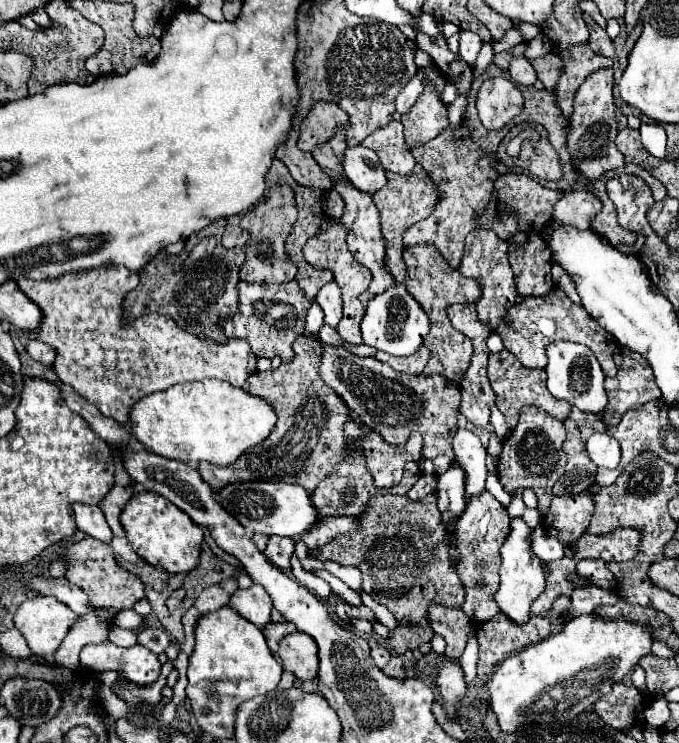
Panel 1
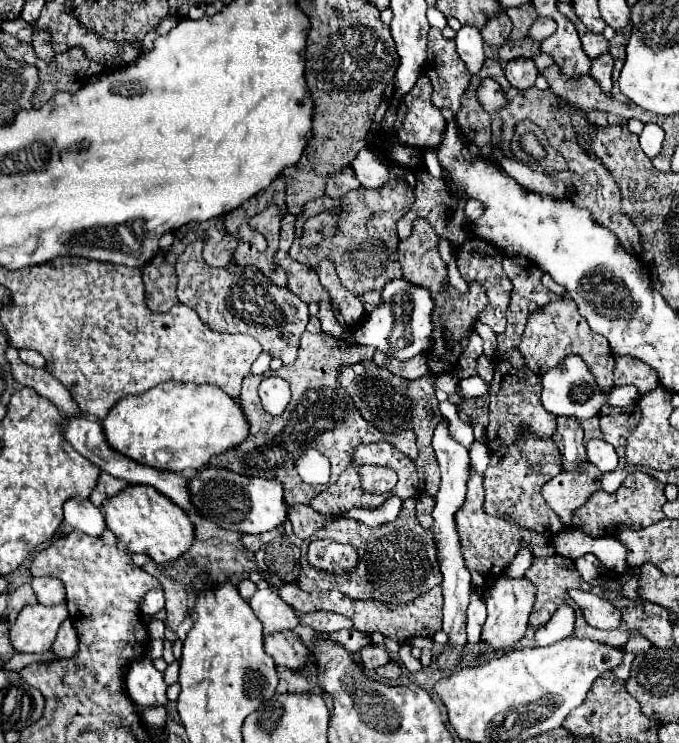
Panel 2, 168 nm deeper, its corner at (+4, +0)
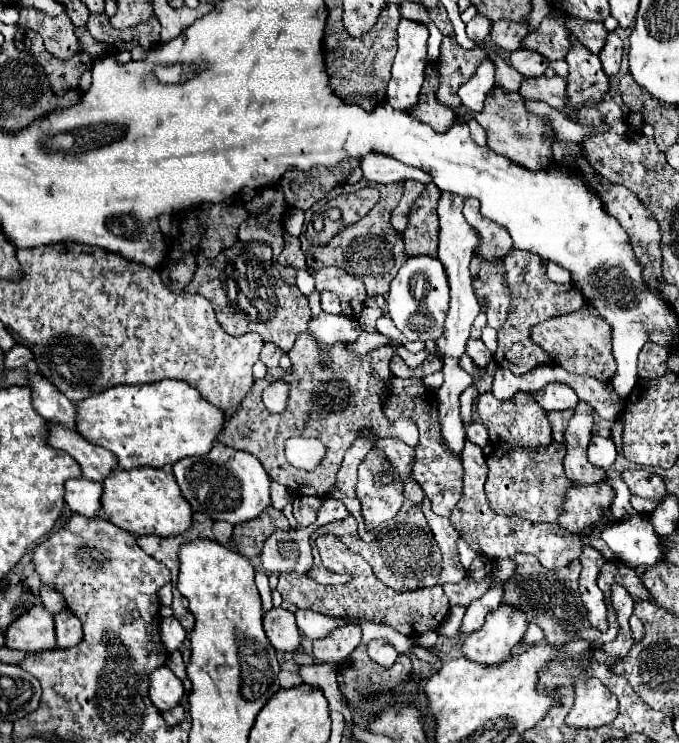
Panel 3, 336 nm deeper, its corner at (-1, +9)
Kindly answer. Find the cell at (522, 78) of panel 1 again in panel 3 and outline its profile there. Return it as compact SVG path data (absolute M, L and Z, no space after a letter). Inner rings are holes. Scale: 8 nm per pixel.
M517 49L509 57L511 67L517 69L523 77L539 77L547 69L547 59L535 51Z

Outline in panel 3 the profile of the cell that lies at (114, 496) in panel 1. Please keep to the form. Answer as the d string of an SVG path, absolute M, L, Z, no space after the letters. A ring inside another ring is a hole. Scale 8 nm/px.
M51 425L51 447L55 449L63 449L67 451L79 465L83 471L83 477L87 477L89 481L99 481L103 483L105 477L109 473L113 473L117 469L117 457L113 453L107 453L107 449L87 441L83 435L79 433L71 433L69 429L63 429L59 425Z

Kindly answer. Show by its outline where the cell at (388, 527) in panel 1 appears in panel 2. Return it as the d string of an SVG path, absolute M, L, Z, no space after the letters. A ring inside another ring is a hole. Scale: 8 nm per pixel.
M412 498L404 500L400 516L394 522L388 522L388 524L382 524L376 528L368 528L364 522L340 518L340 520L326 524L312 538L306 538L300 546L302 570L298 576L298 586L304 592L338 588L342 594L346 594L348 598L354 598L354 600L368 598L368 600L380 600L386 604L404 604L404 602L412 602L420 594L424 594L430 588L434 588L436 584L440 584L442 574L438 574L436 544L434 544L432 534L428 530L424 530L420 526L420 522L416 520L414 504L416 504L416 500L412 500ZM323 538L336 540L340 544L352 544L354 548L358 548L360 564L352 576L326 576L326 574L320 574L310 568L307 559L308 544Z

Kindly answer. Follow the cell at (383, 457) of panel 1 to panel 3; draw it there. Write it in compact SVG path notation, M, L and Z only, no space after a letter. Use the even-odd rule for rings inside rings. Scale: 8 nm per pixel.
M311 333L299 335L293 349L287 353L293 363L291 373L287 371L285 375L287 381L291 383L289 407L279 415L273 415L265 409L261 393L269 385L269 381L281 377L283 373L283 371L269 371L267 377L253 381L251 393L243 399L241 407L229 417L223 433L217 437L217 441L227 447L253 453L261 461L265 471L271 475L271 479L285 485L289 493L295 497L313 495L323 499L331 489L331 485L335 485L335 475L341 467L345 451L351 447L353 439L363 429L379 437L399 437L407 441L409 447L415 447L419 443L419 429L413 419L399 419L393 423L383 415L381 409L381 399L387 389L383 377L387 379L391 377L389 371L389 359L393 355L391 347L385 345L365 355L357 355L349 351L347 341L337 341L335 345L331 345L331 349L329 347L325 349L327 365L321 363L321 353L323 349ZM295 435L317 437L329 449L325 461L313 473L297 469L285 459L285 441Z

